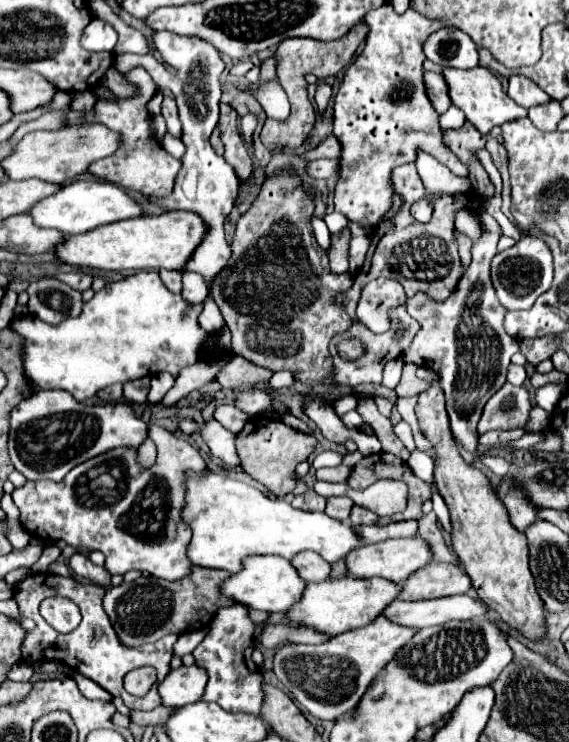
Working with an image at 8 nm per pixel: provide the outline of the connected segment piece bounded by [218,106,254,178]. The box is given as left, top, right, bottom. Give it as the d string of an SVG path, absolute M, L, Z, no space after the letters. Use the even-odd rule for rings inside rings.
M220 106L220 120L218 120L218 126L220 126L220 140L226 148L224 152L224 158L228 160L228 164L234 166L236 174L240 178L248 178L250 172L254 170L254 164L252 164L252 158L248 156L246 152L246 146L244 146L244 140L240 138L240 132L238 132L238 122L236 122L236 110L230 108L230 106Z

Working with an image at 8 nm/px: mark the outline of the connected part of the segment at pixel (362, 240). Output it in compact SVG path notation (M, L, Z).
M348 224L348 228L352 230L352 240L350 240L350 274L356 274L366 258L370 240L364 228L360 228L360 224Z

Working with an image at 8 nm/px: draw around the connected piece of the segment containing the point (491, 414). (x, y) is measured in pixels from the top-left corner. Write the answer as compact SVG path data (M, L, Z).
M504 384L484 406L478 432L486 430L512 430L522 428L532 412L530 396L524 386Z

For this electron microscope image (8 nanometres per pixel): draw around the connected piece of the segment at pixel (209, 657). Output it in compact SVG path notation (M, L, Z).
M236 602L228 608L220 608L208 636L204 638L200 648L192 652L196 658L196 664L206 668L210 676L202 700L216 702L228 712L248 712L248 714L260 716L260 704L262 704L264 692L262 692L262 674L258 666L252 662L254 630L256 630L256 624L248 618L246 606Z

